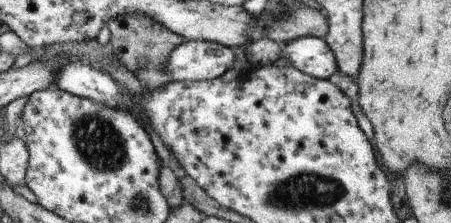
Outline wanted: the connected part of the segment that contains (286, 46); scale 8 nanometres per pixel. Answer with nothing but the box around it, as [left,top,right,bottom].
[279,37,337,79]

